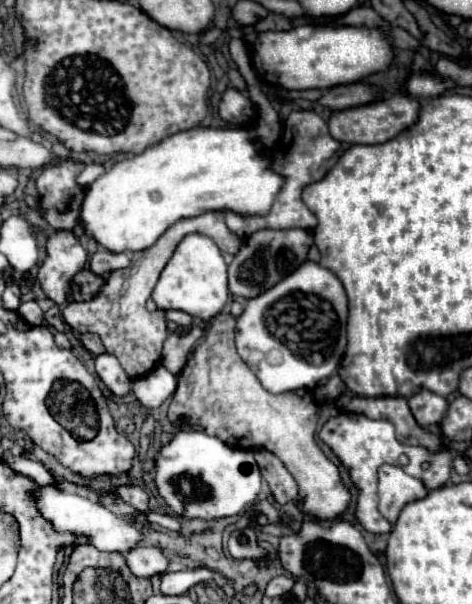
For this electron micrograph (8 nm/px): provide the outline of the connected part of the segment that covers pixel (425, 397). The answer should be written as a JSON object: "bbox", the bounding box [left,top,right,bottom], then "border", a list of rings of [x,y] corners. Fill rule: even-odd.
{"bbox":[408,391,448,427],"border":[[[420,391],[408,399],[408,405],[412,407],[412,413],[420,427],[430,427],[438,425],[446,411],[448,411],[448,401],[442,395],[436,395],[432,391]]]}

